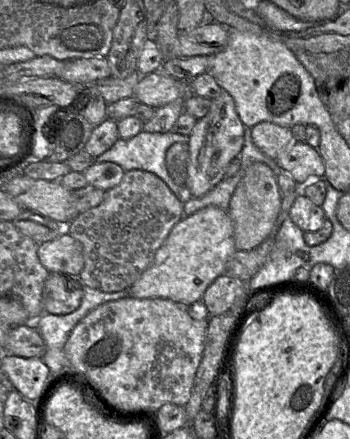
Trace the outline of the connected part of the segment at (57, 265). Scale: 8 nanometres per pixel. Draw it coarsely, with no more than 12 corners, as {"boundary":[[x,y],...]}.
{"boundary":[[65,231],[39,244],[49,273],[77,278],[81,244]]}

